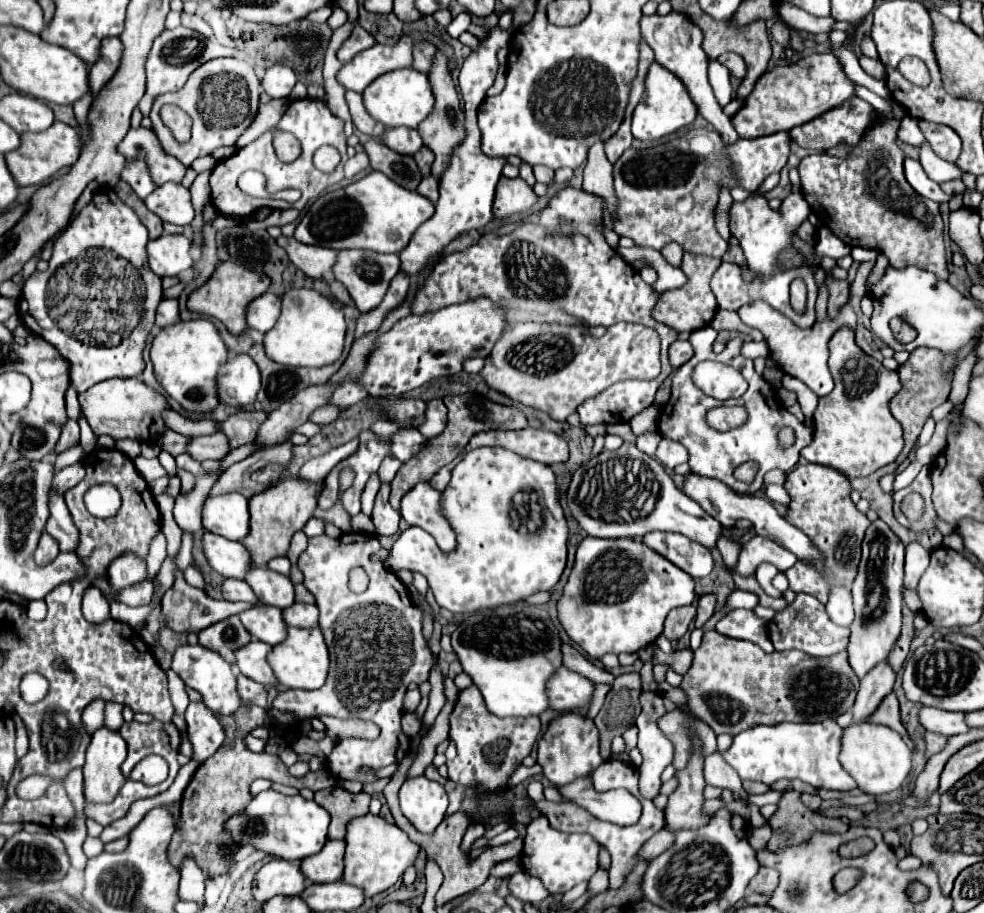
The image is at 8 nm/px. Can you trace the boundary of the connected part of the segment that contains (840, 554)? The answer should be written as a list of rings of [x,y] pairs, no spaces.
[[[797,466],[793,472],[787,474],[785,490],[791,498],[785,520],[805,532],[823,554],[823,572],[809,562],[797,560],[797,564],[785,572],[789,588],[793,592],[807,592],[815,596],[821,604],[825,604],[833,586],[849,588],[853,584],[861,560],[861,540],[871,522],[851,502],[851,484],[847,482],[847,478],[843,478],[843,474],[835,474],[835,470],[827,470],[825,466]]]

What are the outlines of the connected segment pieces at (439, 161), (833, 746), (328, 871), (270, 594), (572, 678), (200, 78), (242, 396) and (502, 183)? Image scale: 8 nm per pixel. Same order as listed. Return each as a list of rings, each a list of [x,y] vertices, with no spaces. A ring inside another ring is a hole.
[[[441,50],[435,52],[431,70],[427,72],[427,78],[429,78],[429,84],[431,84],[431,88],[433,88],[435,106],[433,106],[431,114],[419,124],[417,130],[419,130],[421,138],[423,138],[423,142],[435,152],[435,162],[433,162],[433,166],[431,166],[431,172],[433,172],[433,176],[441,178],[443,170],[447,170],[447,160],[451,158],[453,146],[457,146],[457,144],[463,140],[463,134],[465,134],[463,110],[461,110],[459,96],[457,96],[457,90],[455,90],[453,80],[451,80],[451,72],[449,72],[449,66],[447,66],[447,56],[445,56]]]
[[[833,720],[823,722],[783,722],[775,726],[755,726],[733,738],[733,746],[723,758],[737,770],[741,780],[755,780],[771,786],[783,778],[799,778],[815,788],[853,790],[857,784],[839,764],[839,736],[843,728]]]
[[[327,840],[321,852],[303,858],[299,868],[307,882],[335,882],[341,878],[343,872],[343,854],[345,854],[343,840]]]
[[[267,566],[251,568],[245,574],[245,582],[255,590],[255,596],[261,604],[277,606],[283,610],[295,602],[295,592],[289,576],[273,572]]]
[[[561,666],[547,680],[549,708],[553,708],[557,712],[583,710],[591,704],[593,690],[595,690],[595,686],[587,678]]]
[[[213,60],[213,62],[207,62],[207,64],[199,66],[189,76],[187,84],[181,90],[159,96],[155,100],[155,104],[153,104],[153,110],[151,110],[149,118],[153,120],[153,132],[157,134],[163,150],[167,154],[175,156],[185,166],[191,166],[191,162],[195,158],[207,156],[215,148],[235,144],[237,138],[243,134],[243,130],[253,122],[253,118],[257,114],[257,108],[259,108],[259,96],[251,94],[241,78],[227,72],[227,66],[225,66],[225,70],[221,70],[221,60]],[[163,104],[175,104],[175,106],[183,108],[193,118],[193,134],[191,134],[189,142],[181,144],[177,140],[173,140],[171,132],[165,132],[165,124],[163,124],[161,116],[159,116],[159,110],[161,110]]]
[[[237,354],[219,366],[219,374],[215,376],[215,386],[219,392],[219,402],[227,406],[247,406],[255,402],[257,392],[261,388],[259,368],[253,358],[247,354]]]
[[[505,178],[497,182],[493,214],[497,218],[507,218],[517,212],[527,212],[537,202],[537,194],[523,178]]]

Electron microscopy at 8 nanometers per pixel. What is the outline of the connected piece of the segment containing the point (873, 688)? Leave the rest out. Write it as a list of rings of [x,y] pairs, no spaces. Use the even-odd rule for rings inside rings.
[[[879,662],[861,680],[857,700],[851,708],[851,712],[855,714],[855,722],[861,722],[863,718],[867,718],[879,706],[879,702],[893,690],[893,684],[895,684],[895,672],[891,670],[889,662]]]

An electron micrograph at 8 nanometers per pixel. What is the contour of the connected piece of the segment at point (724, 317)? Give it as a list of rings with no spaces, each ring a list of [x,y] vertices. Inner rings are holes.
[[[718,309],[710,323],[710,326],[718,332],[724,330],[735,330],[735,332],[747,334],[747,336],[751,336],[751,340],[755,340],[755,342],[763,340],[763,334],[761,334],[759,330],[755,330],[755,328],[749,328],[749,326],[741,324],[741,320],[739,320],[737,312],[729,312],[729,310]]]

